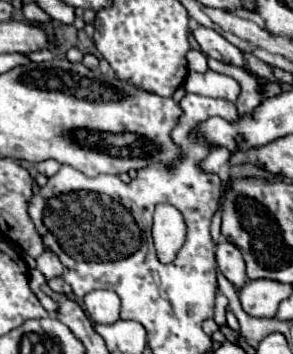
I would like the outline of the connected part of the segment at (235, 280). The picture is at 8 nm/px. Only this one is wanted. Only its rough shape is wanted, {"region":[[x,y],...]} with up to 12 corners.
{"region":[[230,241],[216,245],[218,269],[240,289],[248,277],[242,253]]}

